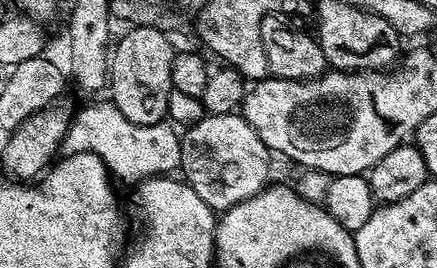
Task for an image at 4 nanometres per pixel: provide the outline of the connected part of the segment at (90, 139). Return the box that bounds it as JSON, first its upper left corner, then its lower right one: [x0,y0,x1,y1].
[62,100,184,183]

